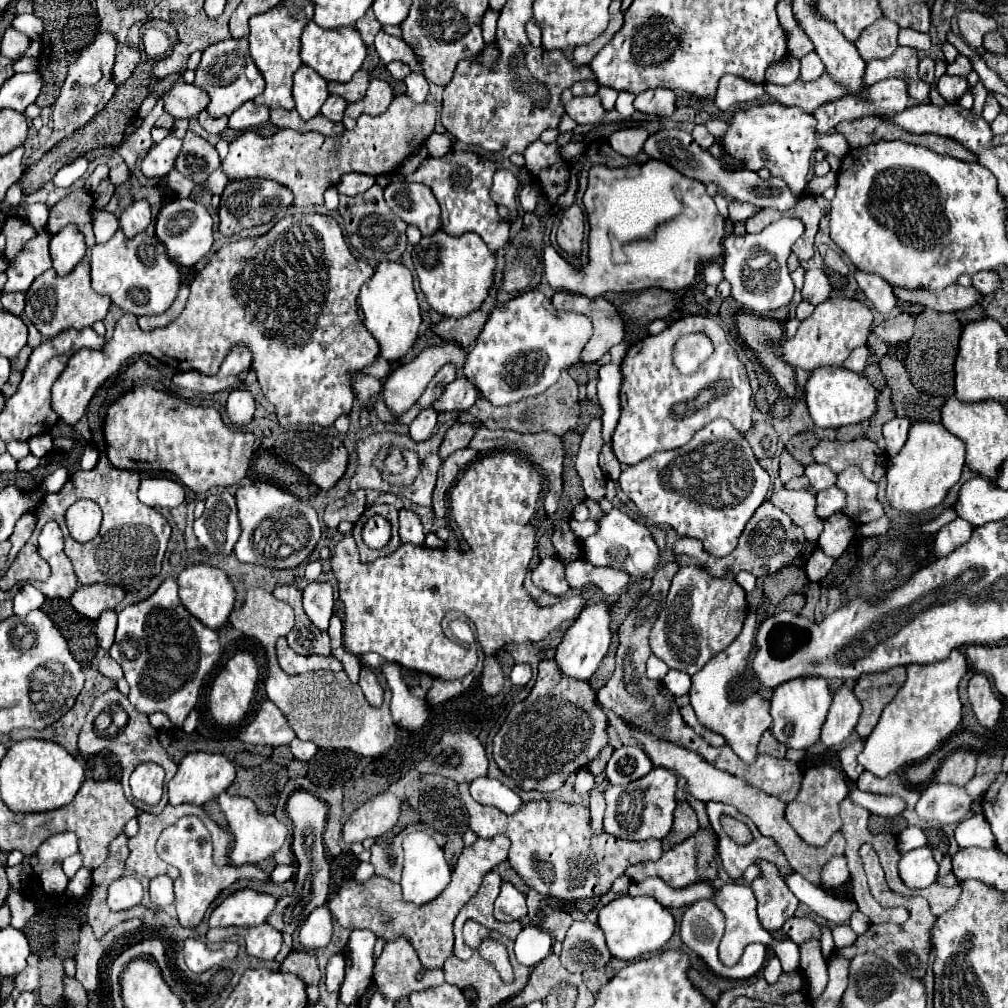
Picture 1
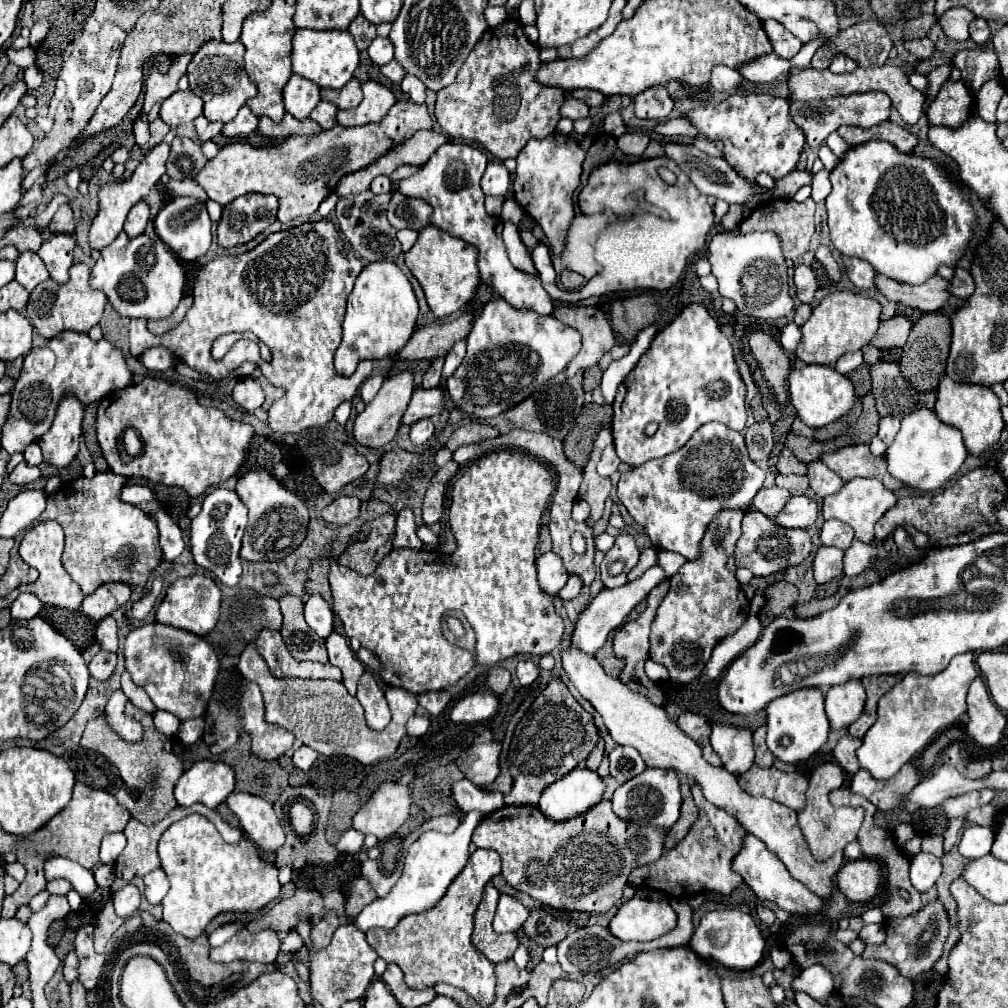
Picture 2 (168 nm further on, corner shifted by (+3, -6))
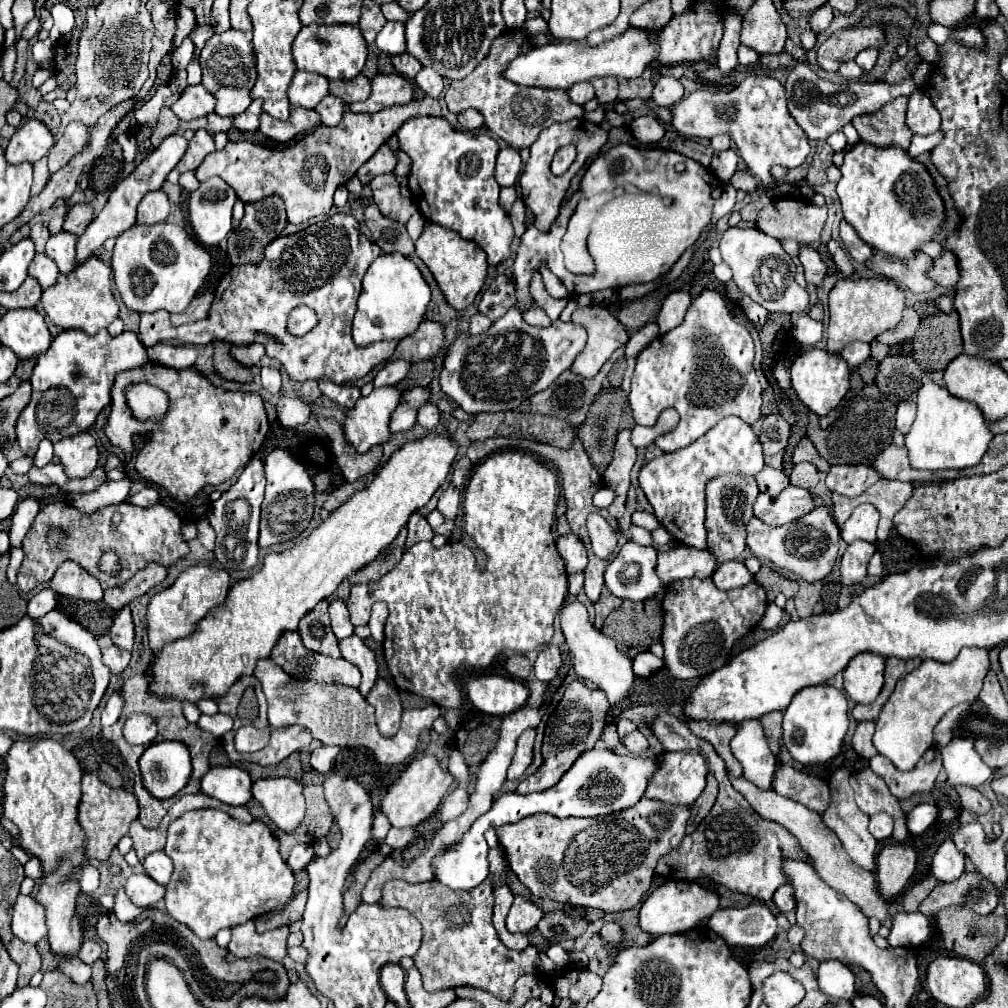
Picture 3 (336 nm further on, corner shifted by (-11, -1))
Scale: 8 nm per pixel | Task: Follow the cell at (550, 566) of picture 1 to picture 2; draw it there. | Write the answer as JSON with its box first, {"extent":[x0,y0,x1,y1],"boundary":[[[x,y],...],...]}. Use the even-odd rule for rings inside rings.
{"extent":[536,551,568,595],"boundary":[[[548,551],[538,557],[536,565],[538,565],[538,583],[542,591],[546,591],[548,595],[556,595],[568,581],[568,571],[562,559],[554,551]]]}

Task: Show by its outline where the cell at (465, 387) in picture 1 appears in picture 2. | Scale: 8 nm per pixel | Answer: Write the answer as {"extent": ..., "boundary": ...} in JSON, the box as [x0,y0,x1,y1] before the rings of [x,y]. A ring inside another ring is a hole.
{"extent":[402,387,446,425],"boundary":[[[416,387],[412,393],[412,399],[408,403],[408,409],[402,415],[402,423],[412,425],[418,419],[432,417],[432,415],[440,413],[444,409],[444,399],[446,399],[446,393],[438,387],[432,387],[432,389]]]}

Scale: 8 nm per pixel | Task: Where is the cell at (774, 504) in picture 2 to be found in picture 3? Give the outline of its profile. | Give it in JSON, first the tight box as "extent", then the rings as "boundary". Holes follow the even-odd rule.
{"extent":[756,466,790,496],"boundary":[[[766,466],[758,476],[756,476],[756,482],[758,482],[758,488],[760,492],[768,494],[768,496],[776,496],[780,494],[784,488],[790,486],[790,478],[784,474],[784,472],[778,472],[770,466]]]}

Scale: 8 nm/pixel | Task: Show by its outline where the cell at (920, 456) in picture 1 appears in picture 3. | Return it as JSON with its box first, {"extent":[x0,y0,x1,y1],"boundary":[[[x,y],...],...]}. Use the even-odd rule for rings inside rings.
{"extent":[906,380,992,470],"boundary":[[[924,380],[918,390],[918,416],[906,434],[908,460],[920,470],[960,470],[976,466],[984,456],[992,432],[976,404],[954,398],[946,388]]]}

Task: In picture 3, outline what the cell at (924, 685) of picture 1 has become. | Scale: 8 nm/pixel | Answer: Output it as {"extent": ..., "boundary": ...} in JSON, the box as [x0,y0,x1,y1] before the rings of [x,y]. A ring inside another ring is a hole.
{"extent":[874,648,990,770],"boundary":[[[962,648],[950,664],[924,660],[914,672],[900,678],[896,690],[880,712],[874,732],[876,750],[882,756],[888,756],[898,770],[912,770],[920,756],[932,746],[932,730],[940,718],[954,706],[978,700],[988,670],[990,660],[986,648]]]}

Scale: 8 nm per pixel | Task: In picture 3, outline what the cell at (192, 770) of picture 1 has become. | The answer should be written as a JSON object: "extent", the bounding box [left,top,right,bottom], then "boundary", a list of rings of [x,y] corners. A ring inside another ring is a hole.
{"extent":[200,766,252,806],"boundary":[[[214,766],[200,780],[202,794],[210,794],[210,798],[230,806],[244,806],[252,798],[250,786],[248,772],[238,766]]]}

